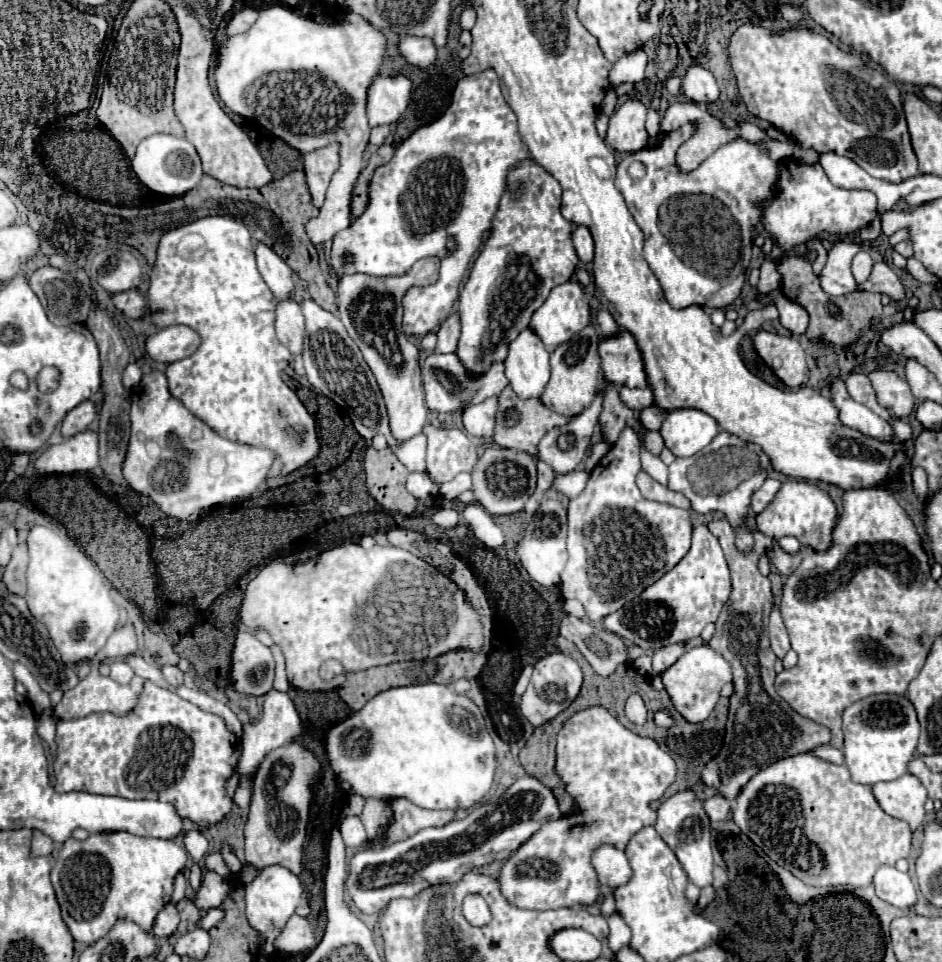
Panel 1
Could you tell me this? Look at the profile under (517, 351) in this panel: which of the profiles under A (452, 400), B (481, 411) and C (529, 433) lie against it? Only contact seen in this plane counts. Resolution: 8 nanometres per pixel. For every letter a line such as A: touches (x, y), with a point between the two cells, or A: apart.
A: touches (505, 373)
B: apart
C: touches (519, 396)

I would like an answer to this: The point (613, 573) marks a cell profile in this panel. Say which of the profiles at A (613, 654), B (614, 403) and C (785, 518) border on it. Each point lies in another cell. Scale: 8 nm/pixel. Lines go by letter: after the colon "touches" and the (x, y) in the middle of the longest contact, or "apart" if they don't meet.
A: touches (592, 621)
B: touches (622, 430)
C: apart

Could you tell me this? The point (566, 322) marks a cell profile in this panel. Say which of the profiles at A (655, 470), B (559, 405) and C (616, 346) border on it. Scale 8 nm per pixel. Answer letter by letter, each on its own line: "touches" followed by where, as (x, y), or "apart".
A: apart
B: touches (571, 338)
C: apart

